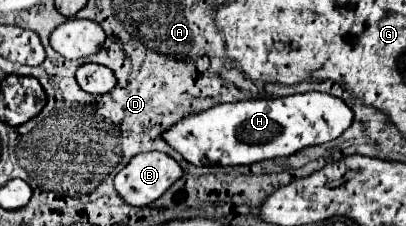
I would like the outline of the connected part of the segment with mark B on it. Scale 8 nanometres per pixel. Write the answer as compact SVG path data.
M164 152L136 154L114 178L116 192L132 206L148 206L158 200L184 170Z

